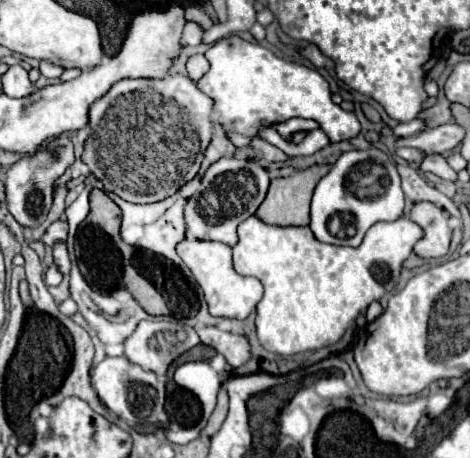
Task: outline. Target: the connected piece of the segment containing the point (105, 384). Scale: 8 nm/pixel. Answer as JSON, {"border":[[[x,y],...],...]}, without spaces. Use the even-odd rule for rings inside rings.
{"border":[[[123,356],[119,358],[105,358],[93,368],[91,374],[91,384],[101,398],[101,402],[115,414],[119,414],[123,420],[127,420],[129,426],[137,424],[159,424],[167,426],[167,414],[163,410],[165,404],[165,383],[167,381],[167,372],[165,376],[157,378],[153,372],[145,372],[135,364],[129,364]]]}

